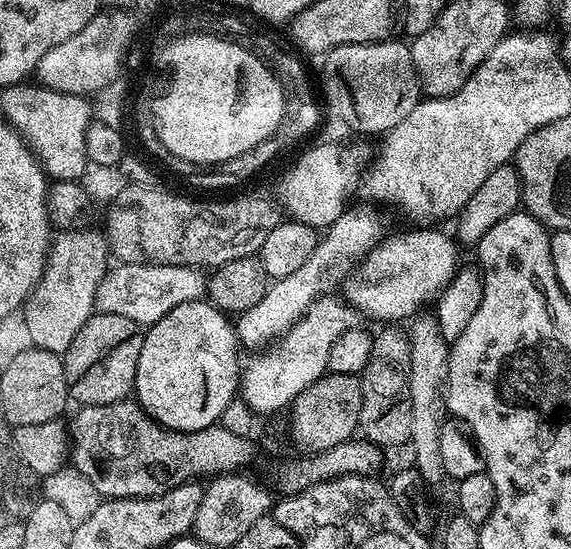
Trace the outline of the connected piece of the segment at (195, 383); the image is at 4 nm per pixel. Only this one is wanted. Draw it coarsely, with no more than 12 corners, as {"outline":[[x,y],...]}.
{"outline":[[206,300],[146,327],[134,397],[170,430],[218,423],[241,386]]}

